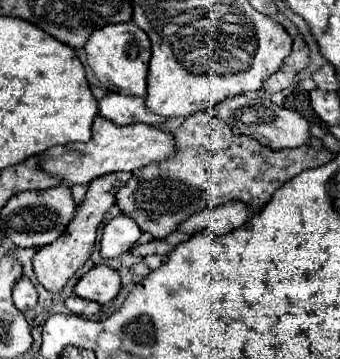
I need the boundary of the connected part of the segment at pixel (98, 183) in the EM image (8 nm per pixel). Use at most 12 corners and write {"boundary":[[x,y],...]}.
{"boundary":[[130,172],[88,184],[64,234],[36,250],[36,278],[60,292],[94,250]]}

